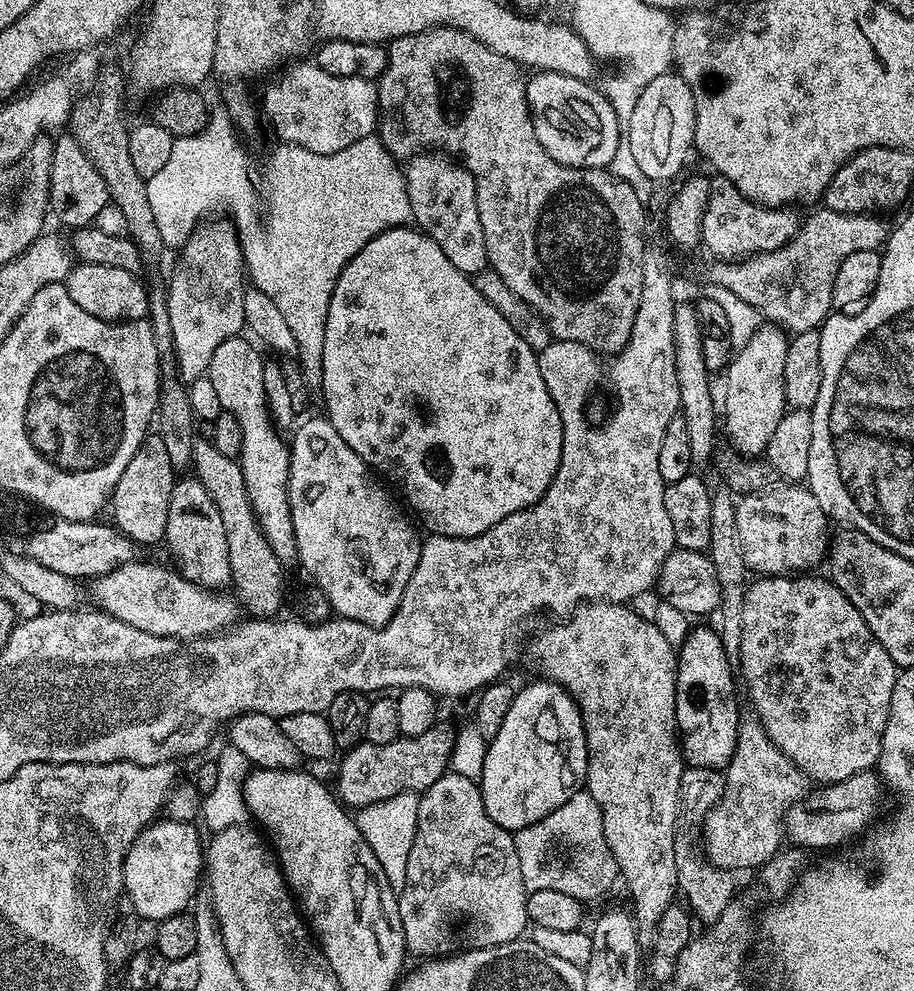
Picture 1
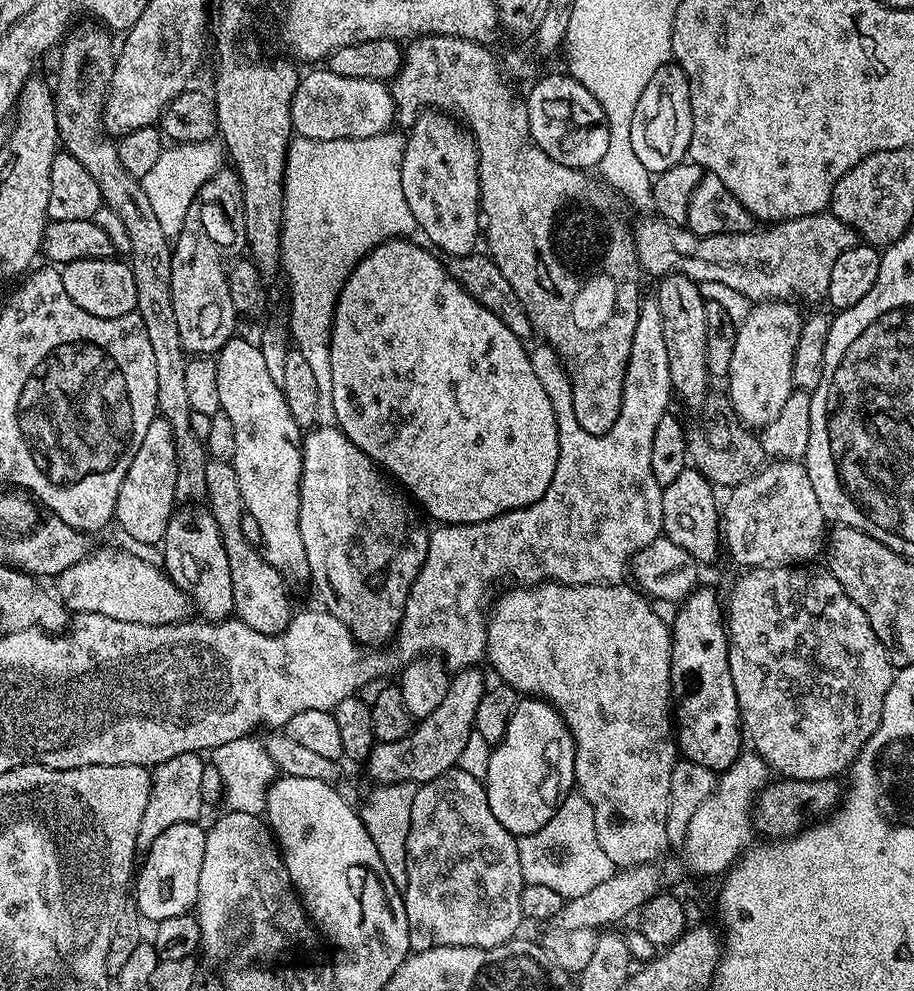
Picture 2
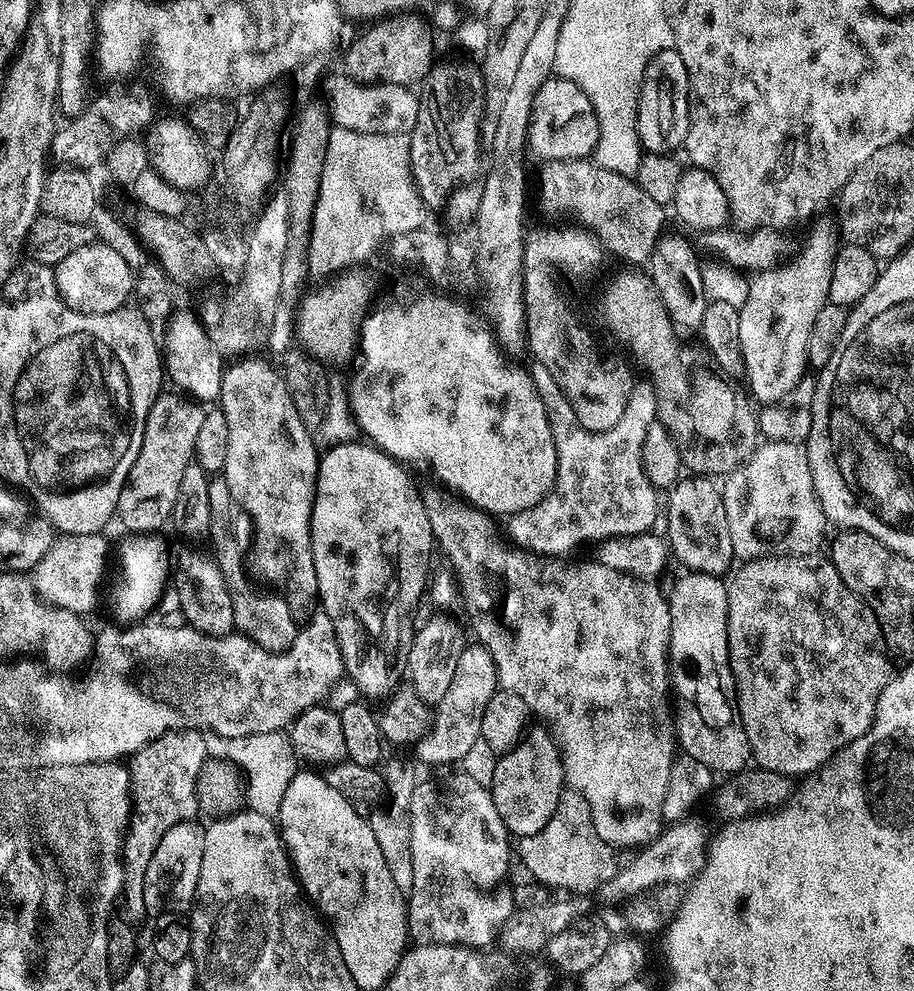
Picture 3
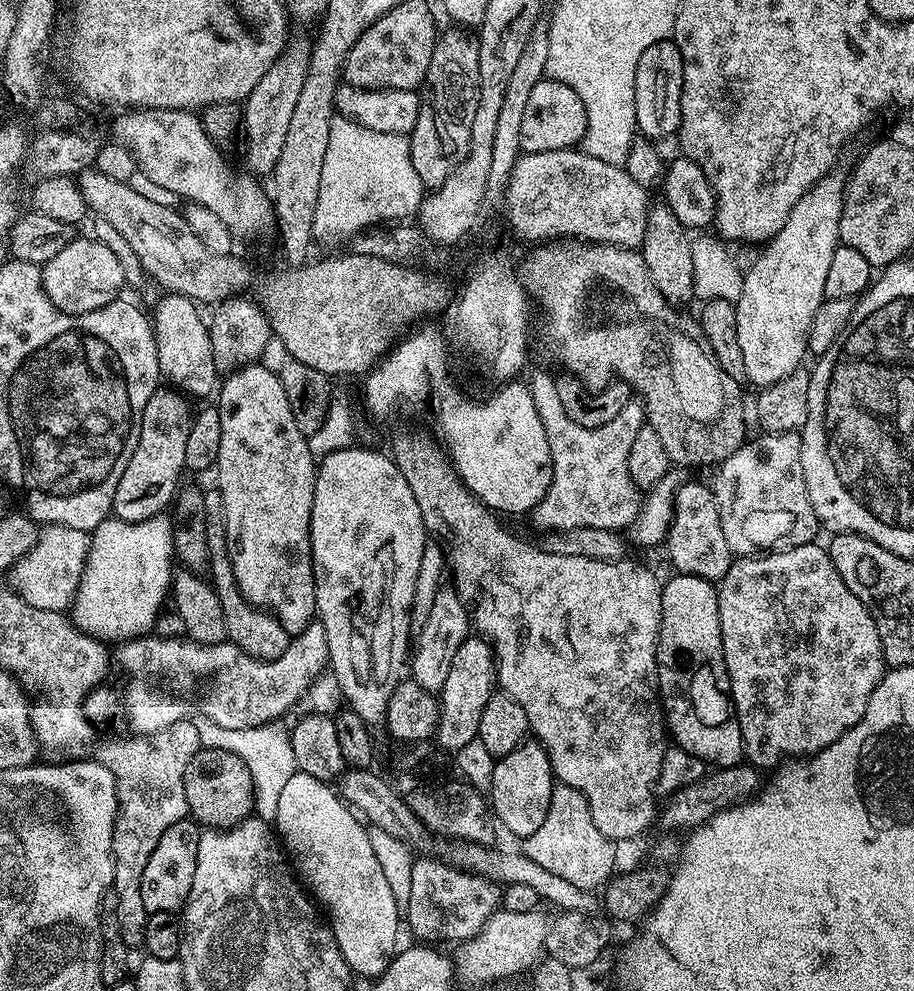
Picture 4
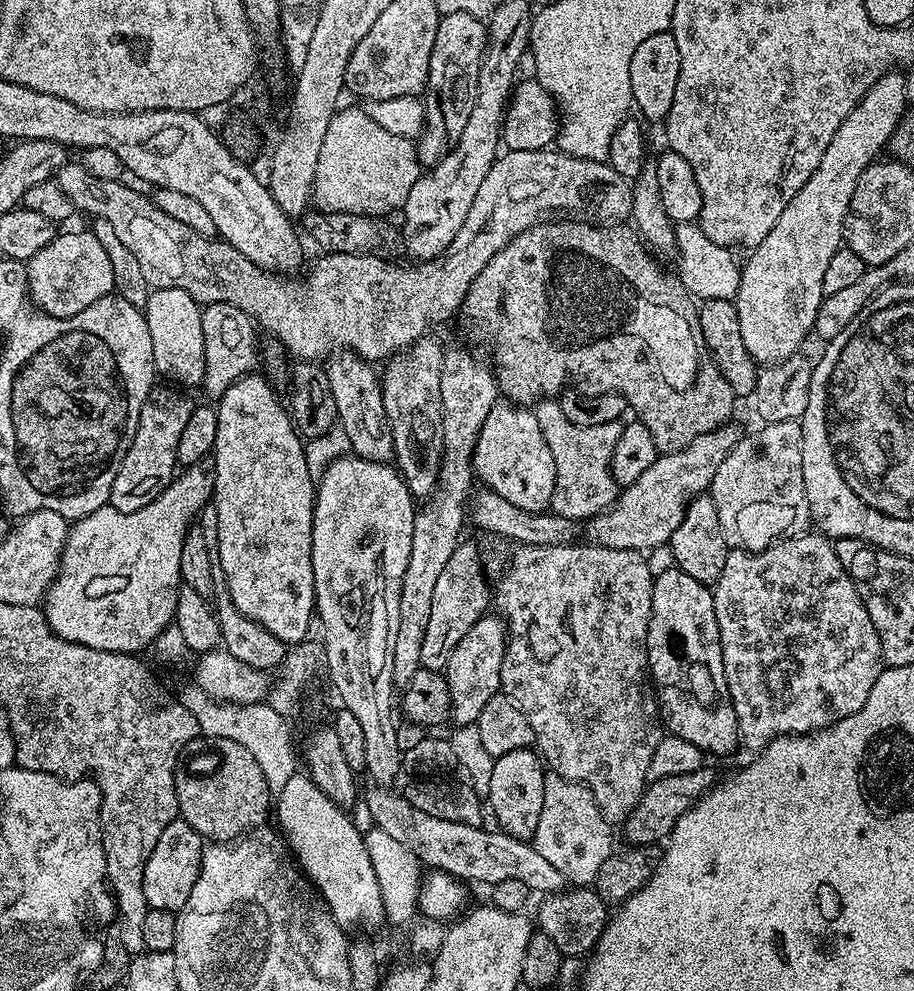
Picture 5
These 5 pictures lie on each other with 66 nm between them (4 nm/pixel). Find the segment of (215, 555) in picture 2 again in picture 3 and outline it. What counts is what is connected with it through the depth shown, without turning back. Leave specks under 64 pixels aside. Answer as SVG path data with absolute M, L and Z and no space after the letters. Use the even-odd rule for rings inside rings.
M180 548L176 552L176 568L171 573L171 583L176 583L175 603L186 614L189 628L211 636L233 635L234 602L230 602L230 590L226 586L226 578L222 578L222 570L218 570L216 557L207 551L199 552L196 548Z

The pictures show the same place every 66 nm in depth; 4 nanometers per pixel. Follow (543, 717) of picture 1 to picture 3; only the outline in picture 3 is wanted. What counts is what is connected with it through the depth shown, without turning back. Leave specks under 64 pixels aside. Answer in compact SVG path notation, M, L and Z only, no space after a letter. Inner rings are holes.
M529 727L520 743L503 753L494 770L490 791L498 814L513 837L538 834L554 814L560 796L566 791L560 747L547 727Z

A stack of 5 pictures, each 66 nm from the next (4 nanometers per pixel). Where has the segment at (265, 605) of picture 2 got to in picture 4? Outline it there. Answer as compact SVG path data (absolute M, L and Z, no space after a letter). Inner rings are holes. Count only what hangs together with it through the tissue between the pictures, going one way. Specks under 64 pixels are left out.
M209 487L204 493L206 498L206 546L208 547L208 559L210 561L210 582L216 589L218 598L222 602L222 614L226 614L226 630L228 640L236 644L246 654L250 654L259 660L277 660L286 654L286 650L292 645L293 637L281 626L279 619L273 613L257 608L244 597L242 590L238 590L238 582L234 578L232 558L230 555L230 540L224 537L226 529L226 517L224 515L224 502L219 487Z

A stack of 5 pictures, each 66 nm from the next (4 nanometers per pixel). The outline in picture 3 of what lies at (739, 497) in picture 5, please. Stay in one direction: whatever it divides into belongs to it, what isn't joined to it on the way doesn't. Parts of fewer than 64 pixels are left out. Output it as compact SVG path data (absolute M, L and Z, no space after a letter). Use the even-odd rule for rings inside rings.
M761 443L756 453L723 481L722 495L726 506L726 523L730 526L732 554L737 561L757 560L759 556L783 552L789 556L811 556L821 551L826 517L820 499L816 497L807 451L801 445Z

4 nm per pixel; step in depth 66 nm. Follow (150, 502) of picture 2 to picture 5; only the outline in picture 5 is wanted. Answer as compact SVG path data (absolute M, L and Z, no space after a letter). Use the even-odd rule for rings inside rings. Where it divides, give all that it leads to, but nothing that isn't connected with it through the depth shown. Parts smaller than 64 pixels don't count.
M153 387L152 393L146 398L142 414L138 414L138 430L134 434L134 442L130 442L130 450L126 450L122 466L118 466L114 486L110 486L108 504L123 512L133 512L142 510L142 506L150 506L150 502L154 502L154 498L158 498L158 494L162 494L162 490L170 486L178 472L178 438L182 438L182 429L190 418L194 401L187 396L187 391L179 387L160 387Z

